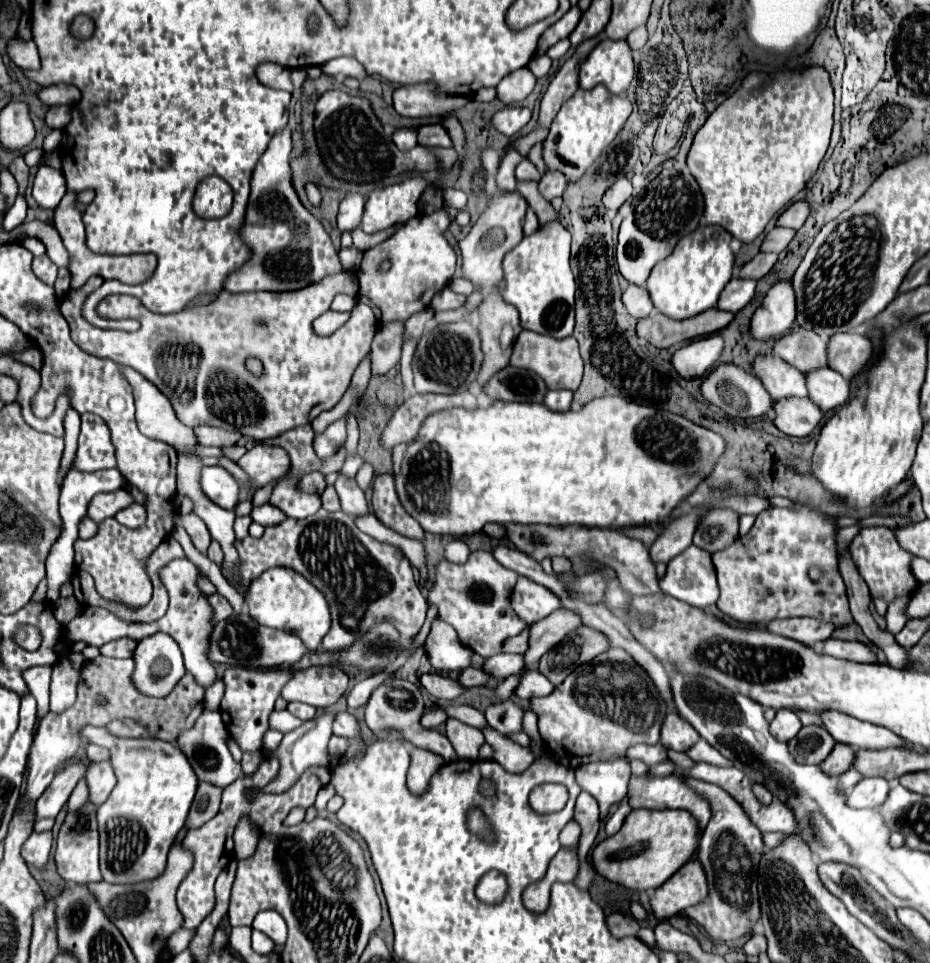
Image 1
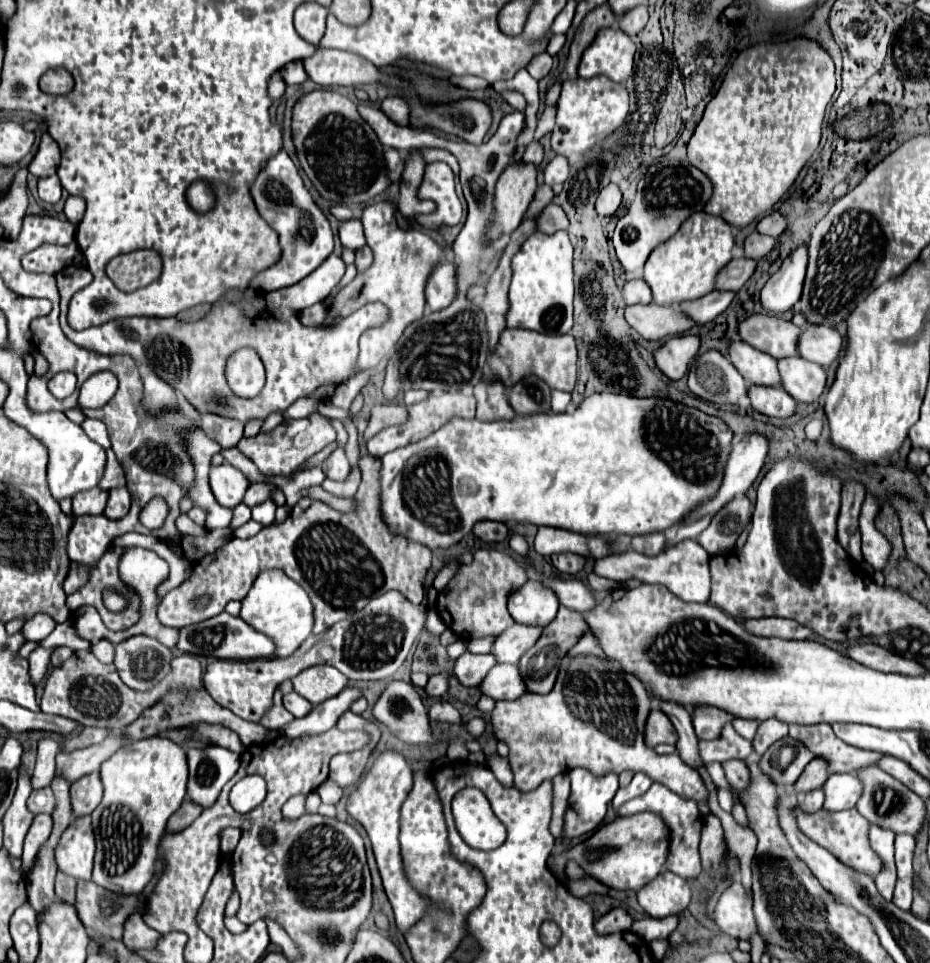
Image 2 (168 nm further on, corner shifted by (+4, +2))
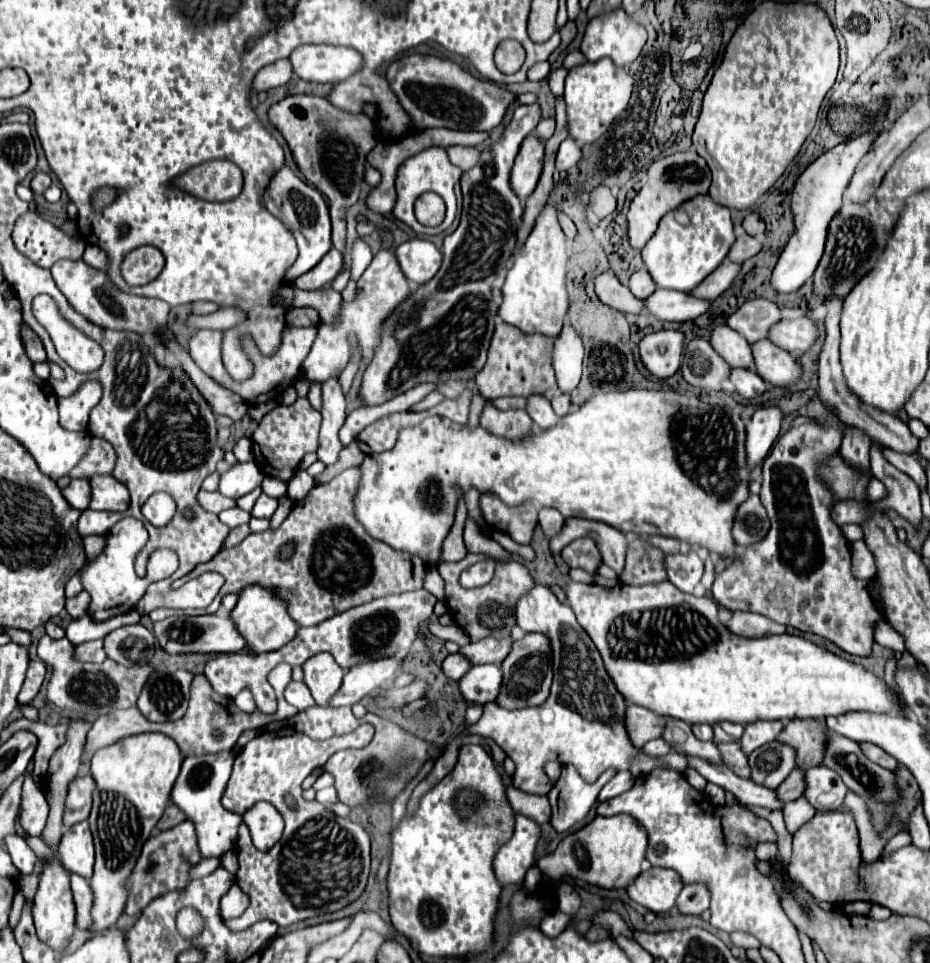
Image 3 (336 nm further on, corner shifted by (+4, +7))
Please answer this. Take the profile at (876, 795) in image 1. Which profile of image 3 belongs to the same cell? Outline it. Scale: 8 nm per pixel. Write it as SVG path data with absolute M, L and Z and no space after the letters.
M824 765L806 771L804 795L814 805L816 811L834 811L842 807L846 793L848 793L848 787L844 785L842 777L836 771Z

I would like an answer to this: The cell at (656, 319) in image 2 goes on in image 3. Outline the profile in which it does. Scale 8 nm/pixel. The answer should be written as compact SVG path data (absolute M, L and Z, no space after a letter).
M604 273L596 279L596 295L600 301L612 309L618 309L622 313L640 315L646 313L644 301L636 299L628 287L620 285L620 281L614 277L614 273Z

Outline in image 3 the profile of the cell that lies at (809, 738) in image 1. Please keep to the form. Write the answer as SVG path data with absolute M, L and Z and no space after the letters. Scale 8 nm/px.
M780 741L754 749L748 759L752 767L752 781L770 789L776 789L796 767L796 751Z

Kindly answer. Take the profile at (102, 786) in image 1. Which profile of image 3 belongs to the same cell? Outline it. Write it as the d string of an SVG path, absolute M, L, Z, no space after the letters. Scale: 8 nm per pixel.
M78 775L72 779L72 785L68 785L64 827L72 827L74 823L88 819L88 813L92 809L94 789L96 781L92 781L92 775Z

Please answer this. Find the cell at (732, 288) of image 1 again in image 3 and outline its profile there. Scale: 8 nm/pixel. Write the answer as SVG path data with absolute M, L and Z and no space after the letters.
M656 289L646 301L646 311L664 321L692 321L708 313L712 301L698 299L690 293L676 293L674 289Z

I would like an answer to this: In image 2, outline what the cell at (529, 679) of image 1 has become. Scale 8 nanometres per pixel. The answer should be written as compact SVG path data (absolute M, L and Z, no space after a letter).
M496 664L480 684L480 692L492 700L516 700L524 690L524 680L520 678L518 666Z

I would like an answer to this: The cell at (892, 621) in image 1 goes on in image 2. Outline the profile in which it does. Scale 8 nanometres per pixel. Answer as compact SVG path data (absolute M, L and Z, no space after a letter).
M867 494L860 513L860 534L862 534L862 554L874 570L882 570L890 556L890 542L876 530L874 518L880 506L876 498Z

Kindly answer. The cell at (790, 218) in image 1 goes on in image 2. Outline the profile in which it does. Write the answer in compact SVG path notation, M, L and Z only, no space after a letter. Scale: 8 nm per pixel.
M772 212L756 224L756 232L766 234L766 236L774 236L774 238L778 238L784 230L786 230L786 218L780 212Z

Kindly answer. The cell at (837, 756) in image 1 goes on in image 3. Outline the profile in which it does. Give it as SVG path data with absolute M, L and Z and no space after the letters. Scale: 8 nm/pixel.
M794 769L786 777L786 781L776 789L776 793L784 803L802 797L804 795L804 769Z

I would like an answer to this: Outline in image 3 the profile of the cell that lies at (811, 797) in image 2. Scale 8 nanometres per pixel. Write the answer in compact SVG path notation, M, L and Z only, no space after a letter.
M800 797L792 803L788 803L784 807L784 821L786 821L786 827L790 833L796 833L806 821L810 821L814 817L814 809L812 805L808 805L808 799L806 797Z

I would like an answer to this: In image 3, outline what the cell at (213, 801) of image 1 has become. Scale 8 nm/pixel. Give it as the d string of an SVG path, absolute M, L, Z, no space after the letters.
M170 803L170 805L168 805L168 809L164 811L164 817L158 821L156 829L158 829L158 831L164 831L164 829L172 829L172 827L180 825L182 821L186 821L186 815L184 815L184 811L182 811L178 805Z

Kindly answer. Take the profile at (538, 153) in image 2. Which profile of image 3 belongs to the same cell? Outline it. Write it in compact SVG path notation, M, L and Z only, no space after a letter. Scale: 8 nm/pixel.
M542 119L542 121L538 123L534 135L536 135L542 143L546 143L546 141L552 137L552 133L554 133L554 125L556 125L554 119Z

